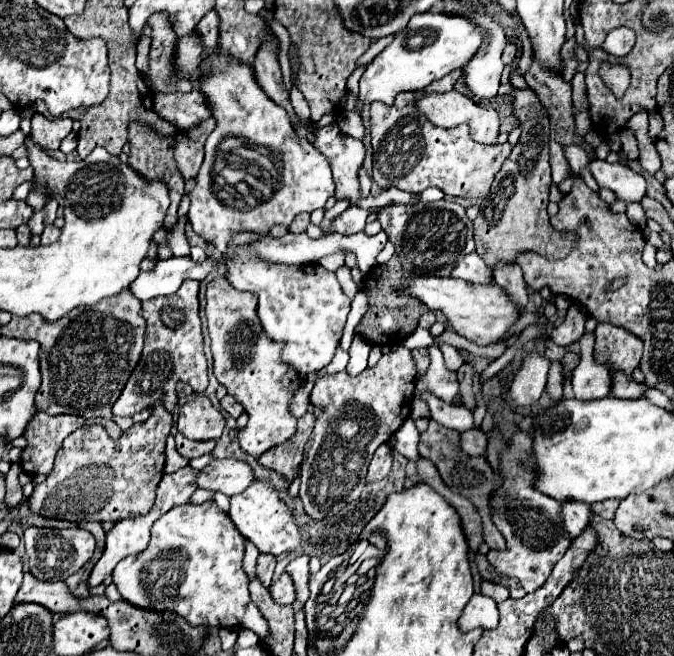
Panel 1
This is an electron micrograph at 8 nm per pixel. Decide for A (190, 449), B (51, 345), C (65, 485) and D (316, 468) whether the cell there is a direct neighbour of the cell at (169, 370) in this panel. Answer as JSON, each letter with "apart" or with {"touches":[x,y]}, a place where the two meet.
{"A":"apart","B":{"touches":[137,362]},"C":{"touches":[162,404]},"D":"apart"}

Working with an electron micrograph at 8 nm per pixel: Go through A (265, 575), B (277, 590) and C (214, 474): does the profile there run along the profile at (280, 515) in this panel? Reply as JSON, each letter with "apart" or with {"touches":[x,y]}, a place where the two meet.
{"A":{"touches":[269,554]},"B":"apart","C":{"touches":[243,490]}}

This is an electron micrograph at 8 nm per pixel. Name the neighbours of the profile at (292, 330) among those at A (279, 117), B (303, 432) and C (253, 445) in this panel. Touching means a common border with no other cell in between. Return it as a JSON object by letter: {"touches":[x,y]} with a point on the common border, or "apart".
{"A":{"touches":[252,231]},"B":"apart","C":{"touches":[261,324]}}

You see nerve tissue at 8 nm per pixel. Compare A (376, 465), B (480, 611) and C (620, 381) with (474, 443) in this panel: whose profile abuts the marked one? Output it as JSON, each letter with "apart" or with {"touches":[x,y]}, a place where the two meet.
{"A":"apart","B":"apart","C":"apart"}

